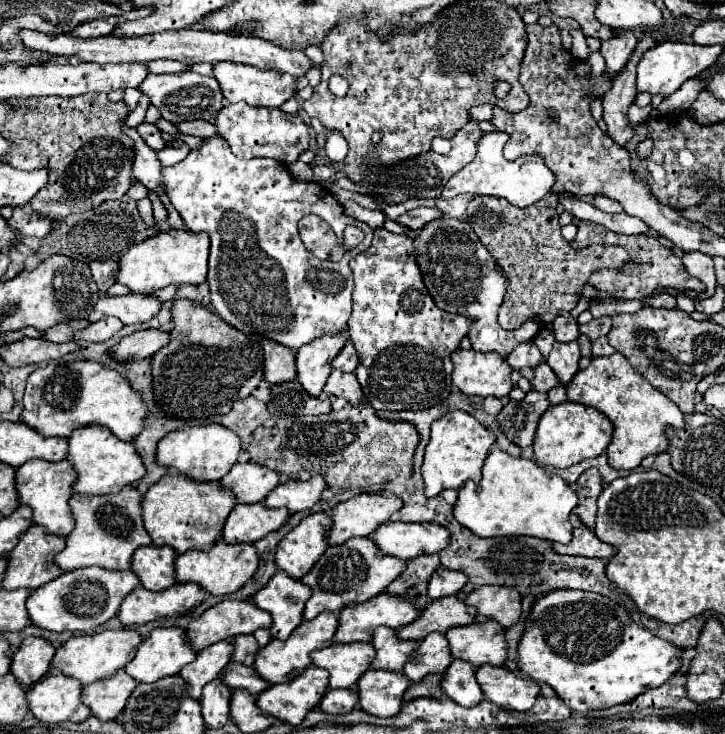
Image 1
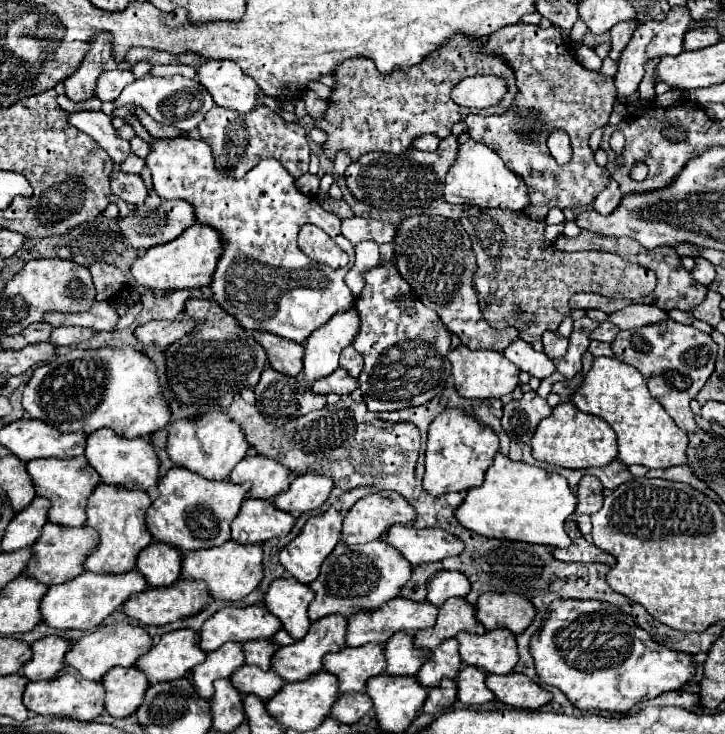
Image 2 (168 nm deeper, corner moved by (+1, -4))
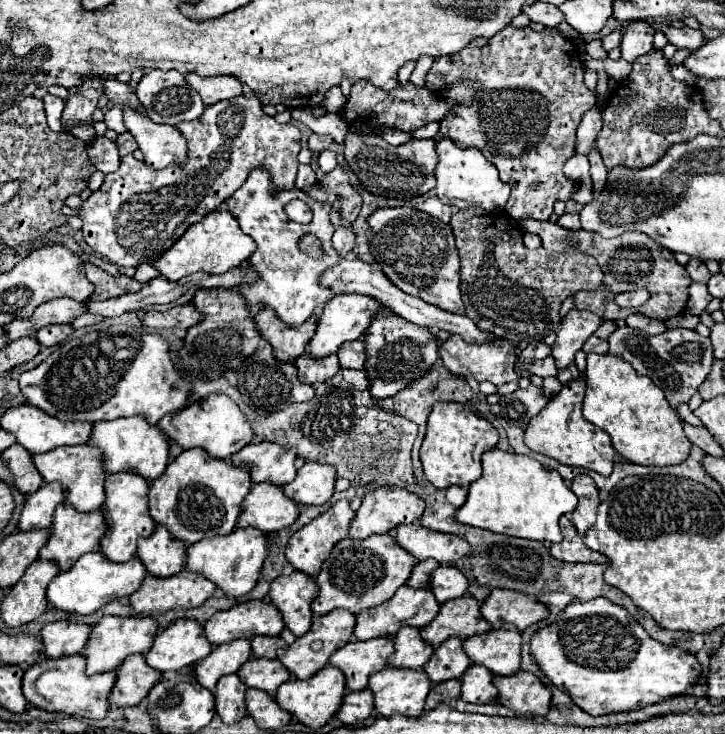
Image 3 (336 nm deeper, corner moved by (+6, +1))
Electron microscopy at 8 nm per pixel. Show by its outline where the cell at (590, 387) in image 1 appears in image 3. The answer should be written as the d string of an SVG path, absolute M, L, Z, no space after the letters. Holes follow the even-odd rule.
M591 353L591 355L587 355L585 381L587 381L587 389L585 389L585 399L583 399L583 417L587 421L591 421L593 425L601 427L605 433L609 433L615 451L619 455L623 455L627 461L637 463L637 465L663 467L663 465L679 465L689 457L691 443L683 433L681 419L671 409L667 399L663 397L663 391L659 387L655 387L649 377L637 375L635 369L627 361L623 361L615 355Z

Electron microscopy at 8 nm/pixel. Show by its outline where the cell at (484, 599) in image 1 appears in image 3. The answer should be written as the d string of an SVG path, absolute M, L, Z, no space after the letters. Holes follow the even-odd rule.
M493 589L491 595L483 601L481 613L493 627L511 623L519 631L549 615L547 607L541 601L509 589Z

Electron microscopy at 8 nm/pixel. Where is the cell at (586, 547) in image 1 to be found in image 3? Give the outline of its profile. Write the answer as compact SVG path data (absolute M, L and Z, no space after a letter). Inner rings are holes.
M571 523L561 525L563 531L563 541L553 545L549 551L555 559L567 561L567 563L609 563L609 559L597 551L591 551L583 537L573 529Z

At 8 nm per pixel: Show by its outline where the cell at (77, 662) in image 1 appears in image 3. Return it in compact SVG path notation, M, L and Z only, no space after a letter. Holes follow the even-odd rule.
M101 617L97 625L93 625L89 641L83 649L87 673L105 673L113 671L121 665L121 661L135 653L147 653L153 645L153 637L157 633L157 623L153 617Z

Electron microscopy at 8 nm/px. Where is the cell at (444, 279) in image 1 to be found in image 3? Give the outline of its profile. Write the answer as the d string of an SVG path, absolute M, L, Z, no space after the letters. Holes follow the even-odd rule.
M387 207L377 209L369 217L369 225L373 231L371 253L393 285L407 295L421 297L429 305L465 315L465 305L459 291L459 253L449 223L411 207Z

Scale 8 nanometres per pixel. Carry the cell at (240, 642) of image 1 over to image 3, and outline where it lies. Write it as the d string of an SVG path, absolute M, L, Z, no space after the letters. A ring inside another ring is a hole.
M257 635L251 639L251 649L253 649L253 657L275 657L277 649L287 647L285 641L281 637L267 637L267 635Z

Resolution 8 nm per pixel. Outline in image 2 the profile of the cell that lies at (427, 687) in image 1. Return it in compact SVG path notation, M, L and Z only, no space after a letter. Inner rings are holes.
M444 678L438 688L430 688L422 712L434 714L434 716L444 714L444 710L450 710L454 706L454 702L458 700L456 692L458 692L456 682L450 680L450 678Z

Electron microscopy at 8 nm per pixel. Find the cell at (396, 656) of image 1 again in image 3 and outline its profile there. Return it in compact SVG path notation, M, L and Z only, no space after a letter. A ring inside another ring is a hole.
M403 627L395 633L395 653L389 657L391 667L407 667L407 669L419 669L423 667L431 655L433 647L427 645L419 637L419 629L415 627Z

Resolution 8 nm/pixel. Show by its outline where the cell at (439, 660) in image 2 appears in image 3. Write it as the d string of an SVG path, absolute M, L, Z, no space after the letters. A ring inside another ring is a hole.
M449 637L449 641L443 641L443 645L435 649L435 657L431 657L423 667L431 683L459 679L471 665L469 657L461 649L461 641L461 637Z

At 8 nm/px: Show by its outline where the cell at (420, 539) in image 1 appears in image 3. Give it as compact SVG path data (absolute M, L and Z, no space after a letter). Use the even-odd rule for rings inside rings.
M399 525L395 529L395 541L407 549L415 559L437 559L439 563L455 563L469 551L469 543L457 535L431 531L421 525Z

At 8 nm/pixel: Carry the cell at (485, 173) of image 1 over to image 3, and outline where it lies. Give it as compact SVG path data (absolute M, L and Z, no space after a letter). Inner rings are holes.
M443 137L437 143L437 153L439 153L439 163L435 169L435 177L437 177L435 191L443 203L455 205L459 209L473 205L473 207L481 207L487 211L491 211L493 207L497 209L505 207L511 187L499 179L495 165L491 165L491 161L487 161L487 157L479 149L459 147L449 137Z

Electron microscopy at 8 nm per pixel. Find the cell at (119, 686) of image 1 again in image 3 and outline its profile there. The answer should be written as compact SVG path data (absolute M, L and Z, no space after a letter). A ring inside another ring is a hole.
M131 655L117 669L117 679L111 689L109 703L115 707L139 705L149 689L161 679L161 673L145 663L143 655Z

